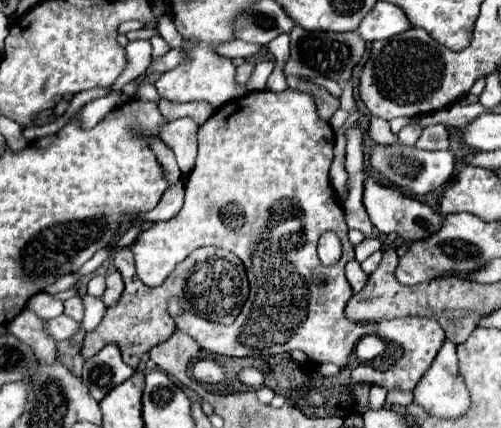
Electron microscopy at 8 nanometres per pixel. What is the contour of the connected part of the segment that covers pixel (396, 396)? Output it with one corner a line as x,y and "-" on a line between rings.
391,391
387,393
387,403
393,405
393,403
399,403
399,405
409,405
413,401
413,395
411,393
401,393
401,391

